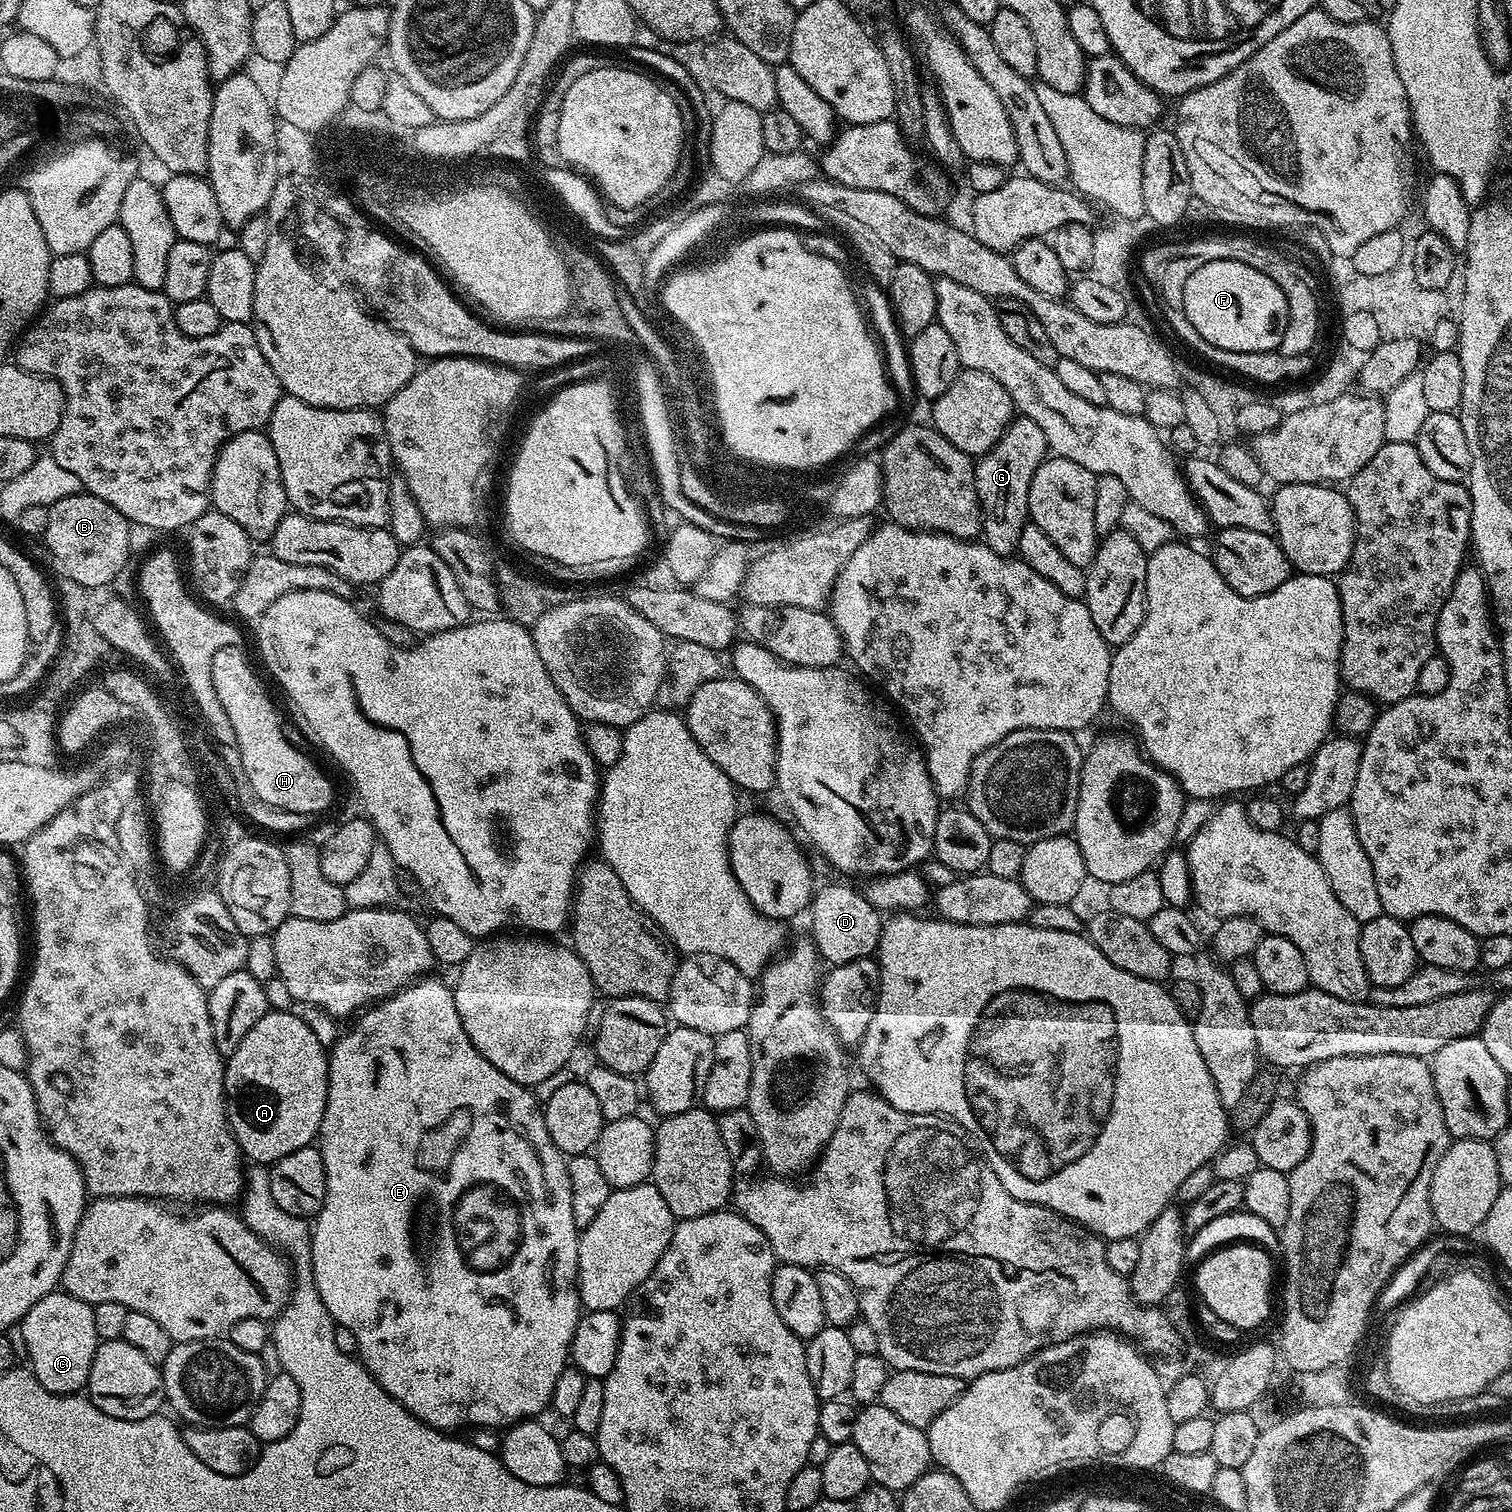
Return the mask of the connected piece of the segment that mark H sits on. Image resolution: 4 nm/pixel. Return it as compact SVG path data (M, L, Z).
M222 646L214 654L210 662L210 678L214 682L214 694L218 694L221 709L226 710L226 718L230 718L230 726L234 728L236 746L241 754L241 764L244 767L245 778L254 794L272 808L282 811L296 812L298 815L311 817L314 812L324 812L332 804L332 784L324 777L324 772L304 752L299 752L288 741L284 728L280 725L280 712L274 701L268 697L262 681L256 677L248 656L240 646Z

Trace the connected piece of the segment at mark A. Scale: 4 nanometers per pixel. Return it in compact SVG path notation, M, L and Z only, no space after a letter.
M269 1010L250 1034L238 1042L238 1050L227 1057L224 1066L224 1098L228 1109L228 1124L238 1142L241 1153L260 1166L271 1166L276 1161L294 1154L294 1150L309 1147L319 1137L322 1114L328 1097L328 1057L323 1044L318 1042L310 1027L295 1011Z

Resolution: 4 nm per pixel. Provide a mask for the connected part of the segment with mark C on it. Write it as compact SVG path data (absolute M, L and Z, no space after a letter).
M57 1290L46 1294L24 1315L18 1333L24 1339L26 1361L33 1378L48 1392L59 1396L75 1396L88 1387L90 1362L94 1362L96 1348L101 1340L94 1330L94 1310L91 1304L74 1298L68 1292Z

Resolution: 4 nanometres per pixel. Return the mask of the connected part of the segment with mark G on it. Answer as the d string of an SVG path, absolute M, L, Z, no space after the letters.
M1017 415L993 448L975 461L976 493L984 519L982 540L994 554L1011 556L1016 552L1018 538L1022 538L1022 530L1030 522L1030 478L1034 478L1034 470L1038 470L1049 452L1046 434L1042 434L1041 428L1030 422L1030 418Z

